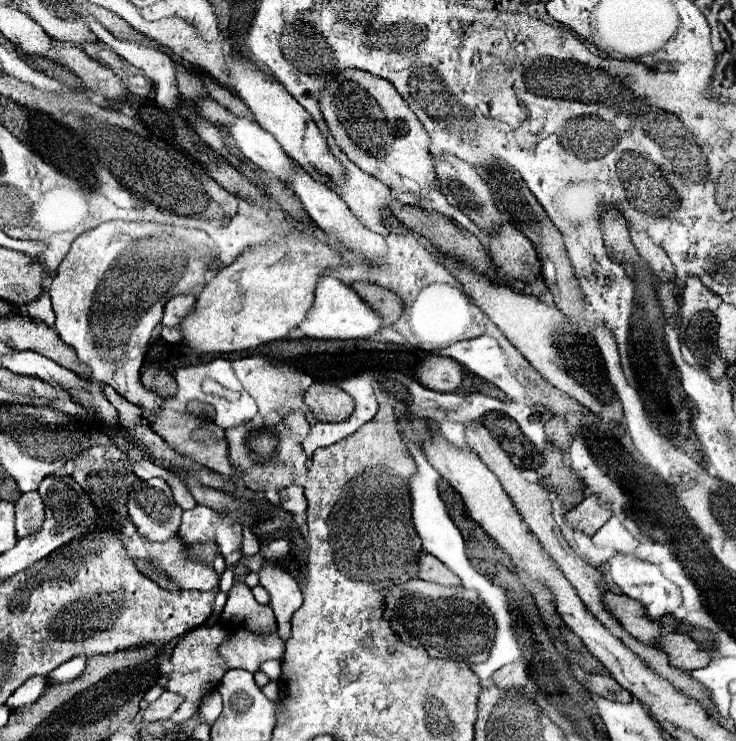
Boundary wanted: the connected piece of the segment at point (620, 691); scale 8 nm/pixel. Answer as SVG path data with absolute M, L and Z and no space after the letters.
M592 674L588 676L588 690L602 696L602 698L610 698L616 702L632 702L632 694L622 688L610 674Z

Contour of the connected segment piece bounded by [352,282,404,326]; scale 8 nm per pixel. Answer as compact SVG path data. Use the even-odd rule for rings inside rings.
M354 282L352 288L360 294L362 300L366 300L378 314L384 318L384 326L394 324L404 310L402 298L396 292L390 292L388 288L382 288L374 282Z

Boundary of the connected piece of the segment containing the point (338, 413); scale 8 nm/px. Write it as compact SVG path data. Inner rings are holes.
M314 382L304 394L304 402L322 422L342 422L354 412L354 400L342 388L328 382Z

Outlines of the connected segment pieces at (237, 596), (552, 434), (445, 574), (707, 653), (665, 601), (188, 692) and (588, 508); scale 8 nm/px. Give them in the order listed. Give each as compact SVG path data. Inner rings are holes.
M244 562L234 566L234 586L228 592L228 602L222 612L222 620L242 624L252 632L272 632L276 628L276 618L270 606L260 606L252 590L244 584L244 576L250 574Z
M554 416L554 418L550 418L546 422L546 434L548 434L548 442L552 442L558 448L562 446L564 452L568 452L572 440L574 440L572 434L570 434L570 428L566 424L566 420L560 418L560 416Z
M430 554L420 556L418 578L428 580L428 582L446 584L446 586L460 586L458 576L454 576L454 572L450 572L450 568L446 568L442 562L438 562L436 556L430 556Z
M664 634L662 640L658 640L656 648L664 650L670 656L672 666L688 672L708 666L708 662L714 658L714 650L700 648L688 634Z
M616 554L610 558L610 574L614 582L622 588L622 592L630 598L640 600L646 606L646 614L650 618L660 618L664 614L672 614L682 604L682 594L674 582L662 576L660 568L656 564L650 564L646 560L640 560L630 554Z
M202 624L194 630L190 630L174 648L174 654L172 654L172 674L168 676L168 684L166 688L170 692L176 692L184 698L184 702L180 704L180 708L172 714L172 722L174 724L182 724L186 720L190 720L196 710L198 710L198 702L202 700L202 696L206 692L210 692L212 688L216 688L216 684L222 680L222 676L226 674L226 664L224 660L218 656L216 648L228 638L228 630L220 624L214 624L214 626L208 626L208 624Z
M592 494L586 496L582 504L578 504L566 514L566 522L576 530L580 528L584 534L596 534L598 528L602 528L610 516L612 516L610 504L602 502L596 494Z

